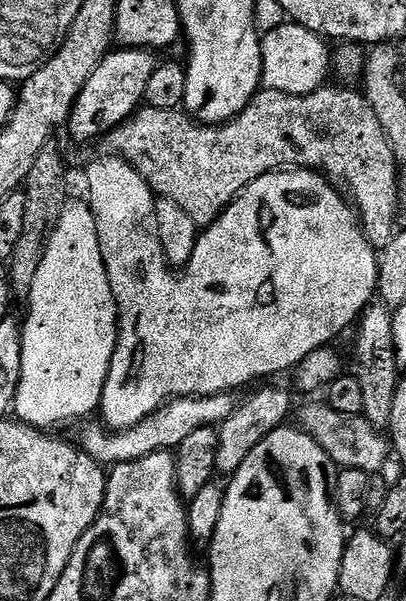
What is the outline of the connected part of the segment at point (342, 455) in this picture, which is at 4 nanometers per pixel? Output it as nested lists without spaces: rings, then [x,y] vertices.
[[[326,402],[311,403],[308,407],[298,408],[298,426],[325,449],[328,460],[332,464],[336,463],[339,469],[361,469],[368,473],[382,472],[389,459],[389,443],[386,438],[379,436],[380,428],[364,419],[362,415],[346,415],[337,413],[337,409],[328,407]]]

